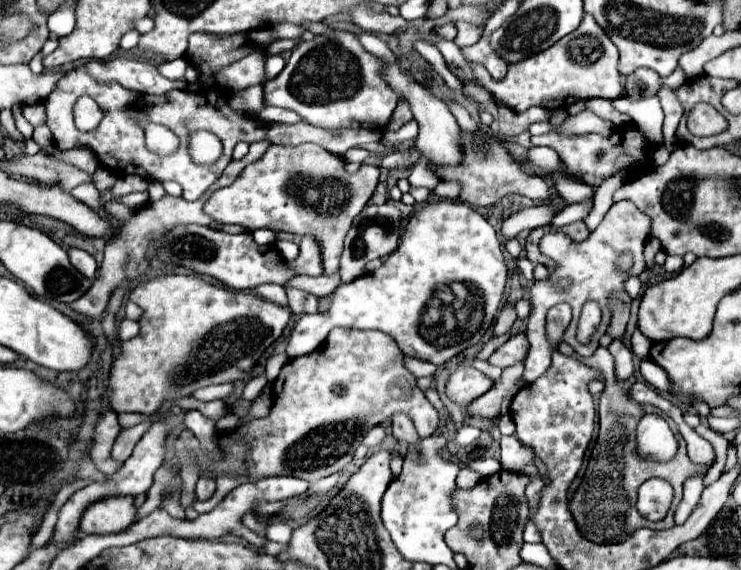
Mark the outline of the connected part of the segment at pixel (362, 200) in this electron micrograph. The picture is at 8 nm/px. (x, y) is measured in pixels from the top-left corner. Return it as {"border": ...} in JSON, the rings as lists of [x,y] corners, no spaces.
{"border":[[[279,144],[279,146],[269,146],[267,152],[257,162],[249,164],[231,186],[213,192],[211,198],[205,202],[203,210],[221,224],[239,224],[249,232],[259,228],[269,228],[273,232],[315,236],[321,246],[321,260],[325,274],[335,274],[339,272],[339,258],[343,252],[345,234],[351,228],[353,218],[363,210],[367,200],[371,198],[377,180],[379,180],[379,170],[375,170],[373,164],[361,164],[357,172],[347,172],[345,160],[341,156],[335,156],[315,144],[299,144],[299,146]]]}

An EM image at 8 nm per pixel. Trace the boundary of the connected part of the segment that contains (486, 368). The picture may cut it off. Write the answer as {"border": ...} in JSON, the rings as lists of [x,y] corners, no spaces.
{"border":[[[475,360],[471,366],[473,366],[473,368],[479,368],[481,372],[485,372],[487,378],[491,378],[493,382],[497,382],[497,378],[501,378],[501,370],[499,370],[497,366],[491,366],[491,364],[483,362],[483,360]]]}

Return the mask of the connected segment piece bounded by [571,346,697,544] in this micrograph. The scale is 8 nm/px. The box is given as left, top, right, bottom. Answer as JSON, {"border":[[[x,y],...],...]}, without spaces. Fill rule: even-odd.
{"border":[[[599,346],[593,352],[593,356],[589,356],[589,358],[579,356],[579,360],[583,364],[591,366],[591,368],[599,368],[605,374],[605,392],[599,398],[599,426],[601,426],[599,428],[599,438],[597,438],[597,444],[591,452],[589,466],[587,466],[587,472],[585,472],[585,488],[583,488],[583,482],[581,482],[581,486],[577,488],[577,492],[571,500],[571,512],[573,512],[573,518],[579,526],[579,530],[591,542],[613,544],[613,542],[625,542],[639,528],[653,528],[653,530],[671,528],[675,524],[673,522],[675,508],[677,508],[677,504],[681,500],[681,494],[683,494],[683,480],[697,472],[697,468],[687,458],[683,438],[681,438],[679,450],[677,450],[673,460],[669,460],[669,462],[643,460],[637,452],[637,438],[635,438],[635,428],[639,424],[639,418],[643,414],[661,416],[663,412],[659,412],[655,406],[641,406],[641,404],[635,404],[627,398],[627,390],[623,388],[623,384],[619,384],[615,380],[613,356],[609,354],[607,348]],[[649,478],[663,478],[675,490],[671,510],[661,522],[645,520],[635,508],[637,488]]]}

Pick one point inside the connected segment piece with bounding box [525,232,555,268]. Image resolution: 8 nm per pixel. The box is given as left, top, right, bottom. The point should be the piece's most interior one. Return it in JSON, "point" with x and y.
{"point":[533,254]}

